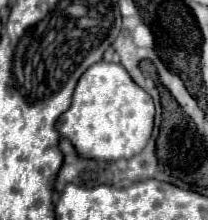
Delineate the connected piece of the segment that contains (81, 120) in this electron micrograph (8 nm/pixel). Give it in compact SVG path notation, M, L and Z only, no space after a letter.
M102 60L80 76L72 106L58 120L58 132L76 146L82 158L114 162L144 150L154 130L154 114L150 94L130 78L128 70L122 64Z

